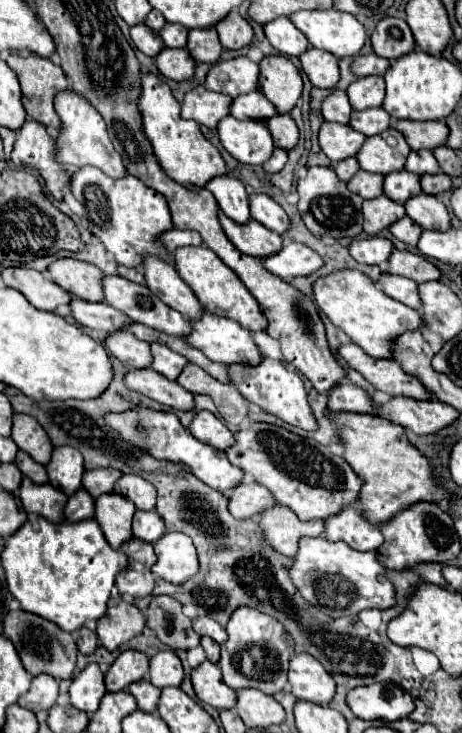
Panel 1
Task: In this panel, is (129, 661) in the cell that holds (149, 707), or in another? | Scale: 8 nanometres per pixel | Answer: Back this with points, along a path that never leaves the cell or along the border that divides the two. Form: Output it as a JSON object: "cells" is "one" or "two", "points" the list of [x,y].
{"cells":"two","points":[[127,690],[127,688],[132,683],[140,681],[140,679],[147,678]]}

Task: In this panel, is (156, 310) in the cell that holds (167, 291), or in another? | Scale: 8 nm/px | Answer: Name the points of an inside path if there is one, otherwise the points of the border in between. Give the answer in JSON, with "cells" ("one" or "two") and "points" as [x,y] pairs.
{"cells":"two","points":[[145,285],[148,286],[148,289],[156,297],[164,301],[168,307],[179,311],[190,322]]}

